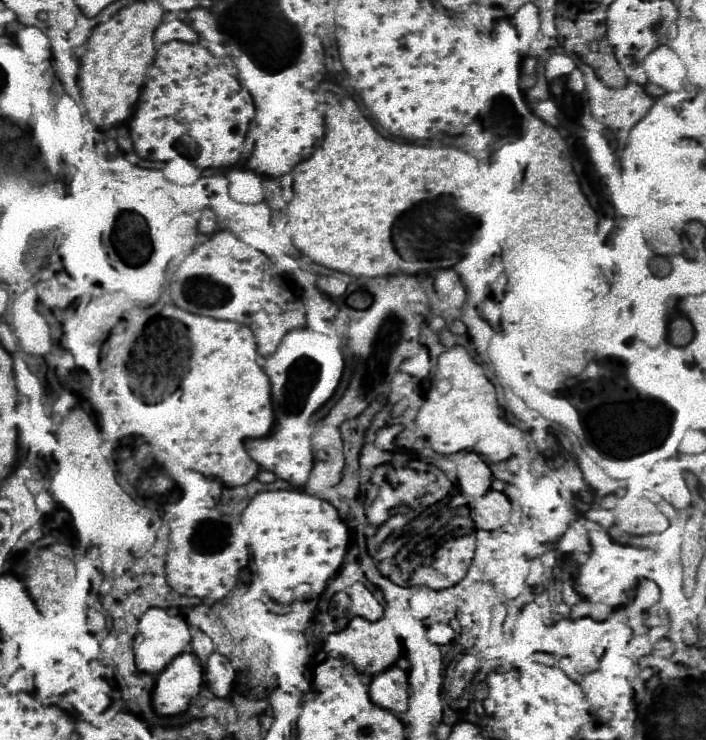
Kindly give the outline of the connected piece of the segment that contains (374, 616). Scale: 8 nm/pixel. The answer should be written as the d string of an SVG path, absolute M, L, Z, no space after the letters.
M354 583L350 587L350 599L352 599L352 611L362 619L378 621L384 615L382 605L362 583Z

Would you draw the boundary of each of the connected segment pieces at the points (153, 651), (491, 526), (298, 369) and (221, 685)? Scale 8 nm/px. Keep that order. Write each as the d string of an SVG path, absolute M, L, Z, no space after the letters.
M150 607L138 621L138 631L140 631L140 641L134 645L134 655L136 655L136 667L144 673L160 673L176 655L184 651L184 647L191 640L190 627L186 618L182 615L170 615L162 607Z
M488 491L482 497L476 497L470 507L470 515L478 529L484 531L496 531L508 523L510 515L510 503L504 497L504 493Z
M310 327L288 331L276 353L268 355L262 365L270 379L270 397L274 409L274 425L268 435L246 439L248 455L266 471L274 471L280 479L304 485L312 469L312 415L330 401L344 373L344 351L340 337L330 337Z
M212 653L206 661L206 687L218 697L226 697L232 679L234 669L230 665L230 659L224 657L222 653Z

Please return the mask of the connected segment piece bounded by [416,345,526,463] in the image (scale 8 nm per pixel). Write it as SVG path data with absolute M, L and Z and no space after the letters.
M460 345L446 349L438 357L432 387L424 395L424 403L416 415L416 425L426 437L428 447L440 455L470 449L496 463L508 459L510 455L522 455L526 451L520 429L504 423L496 399L496 389L484 375L482 365L478 365Z

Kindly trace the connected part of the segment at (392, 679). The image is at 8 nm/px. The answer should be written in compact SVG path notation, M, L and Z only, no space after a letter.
M392 667L376 675L370 683L370 699L378 707L394 713L404 713L408 709L408 679L400 667Z

